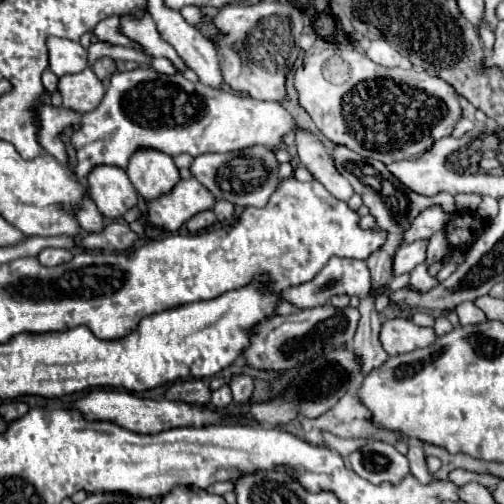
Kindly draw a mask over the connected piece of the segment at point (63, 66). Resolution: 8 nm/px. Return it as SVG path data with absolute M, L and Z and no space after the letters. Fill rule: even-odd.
M47 37L47 49L49 69L57 77L63 77L67 73L79 73L87 67L87 51L77 41Z

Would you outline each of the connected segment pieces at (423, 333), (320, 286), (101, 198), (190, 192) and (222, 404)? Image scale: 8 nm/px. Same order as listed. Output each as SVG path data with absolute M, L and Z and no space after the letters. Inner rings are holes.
M387 319L381 327L381 345L389 355L409 353L437 341L433 327L417 327L411 319Z
M333 257L311 281L283 291L281 297L301 309L311 309L329 303L335 295L347 293L365 297L369 291L371 279L365 261Z
M97 165L89 177L89 195L107 219L121 219L137 205L137 191L129 181L125 169L111 165Z
M181 179L171 193L147 203L147 219L163 231L177 231L193 215L213 209L215 201L217 199L197 179Z
M223 385L223 387L219 387L217 391L211 393L211 405L217 407L217 409L229 407L231 401L233 401L233 399L231 399L231 389L229 389L229 385Z

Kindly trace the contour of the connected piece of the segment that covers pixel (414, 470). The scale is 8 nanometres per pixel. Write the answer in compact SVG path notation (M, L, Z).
M419 441L409 443L407 459L409 459L409 465L411 465L411 475L415 475L423 483L431 481L431 475L427 471L427 463L425 463L425 453L423 453L423 447L421 447Z

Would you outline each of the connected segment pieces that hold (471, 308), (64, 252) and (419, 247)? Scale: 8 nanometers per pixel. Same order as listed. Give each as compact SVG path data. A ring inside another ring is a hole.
M463 302L457 305L453 311L459 317L461 325L469 325L469 323L477 325L477 323L485 323L487 321L485 313L478 307L475 307L473 302Z
M43 249L43 251L37 255L37 259L39 259L43 265L47 265L47 267L67 263L67 261L71 261L71 257L73 257L73 253L71 253L69 249Z
M425 239L421 241L413 241L407 245L401 245L395 253L395 261L393 261L393 275L401 275L401 273L411 273L415 265L425 261L425 251L427 251L427 243Z

